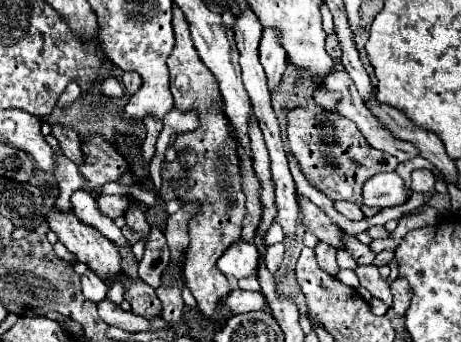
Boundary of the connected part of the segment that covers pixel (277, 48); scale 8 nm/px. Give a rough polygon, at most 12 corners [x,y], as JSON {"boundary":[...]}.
{"boundary":[[265,27],[259,45],[269,89],[277,87],[285,71],[287,53],[279,31]]}

